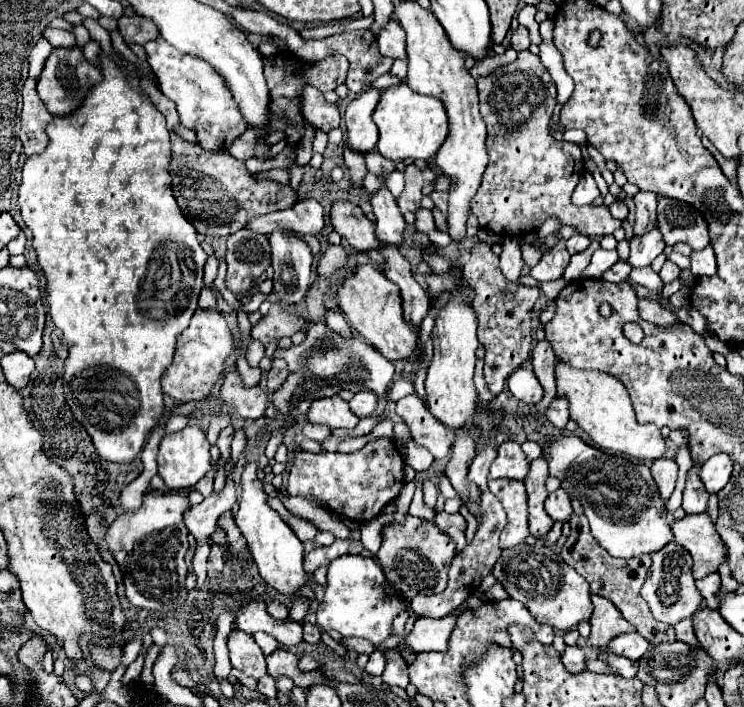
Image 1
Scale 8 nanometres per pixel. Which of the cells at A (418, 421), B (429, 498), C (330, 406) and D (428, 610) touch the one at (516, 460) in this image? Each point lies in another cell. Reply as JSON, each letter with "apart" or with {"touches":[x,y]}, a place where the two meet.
{"A":"apart","B":"apart","C":"apart","D":{"touches":[490,464]}}

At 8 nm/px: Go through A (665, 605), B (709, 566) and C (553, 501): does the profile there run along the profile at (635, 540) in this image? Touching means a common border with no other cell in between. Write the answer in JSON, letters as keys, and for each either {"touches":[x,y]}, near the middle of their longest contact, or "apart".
{"A":{"touches":[661,548]},"B":{"touches":[671,530]},"C":{"touches":[566,491]}}

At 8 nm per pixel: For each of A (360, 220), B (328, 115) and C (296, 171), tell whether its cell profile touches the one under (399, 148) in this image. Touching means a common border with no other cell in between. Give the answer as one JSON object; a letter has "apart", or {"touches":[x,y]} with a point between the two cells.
{"A":"apart","B":"apart","C":"apart"}

